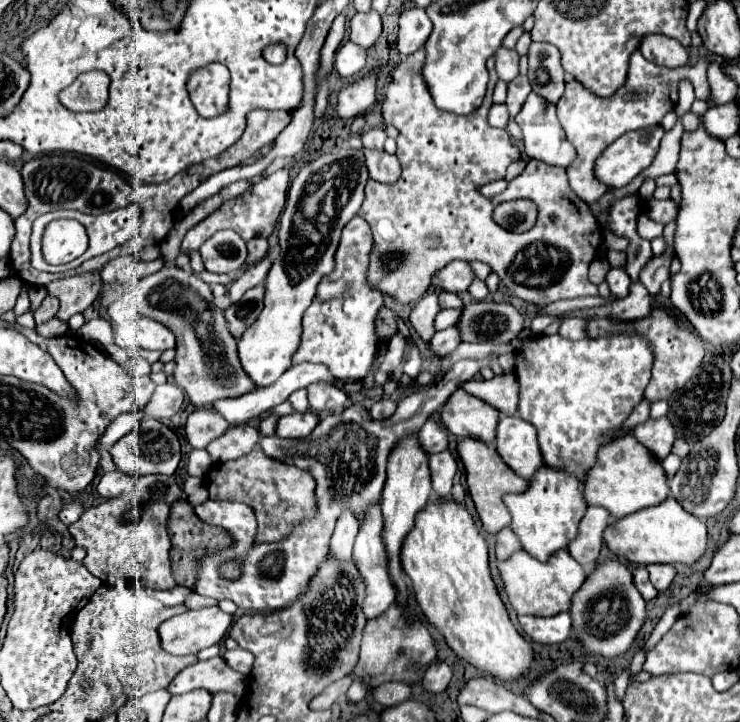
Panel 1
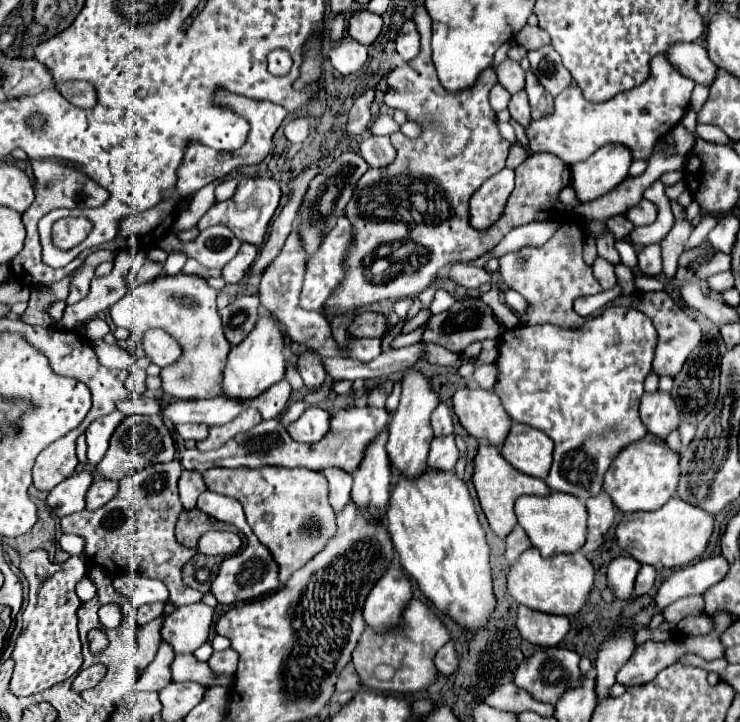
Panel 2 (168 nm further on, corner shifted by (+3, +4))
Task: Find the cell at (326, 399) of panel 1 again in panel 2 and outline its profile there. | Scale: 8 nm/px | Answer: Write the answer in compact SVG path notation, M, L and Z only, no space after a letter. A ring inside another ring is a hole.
M304 353L300 357L300 375L304 379L304 385L312 391L320 389L326 383L326 371L320 365L318 357L314 353Z

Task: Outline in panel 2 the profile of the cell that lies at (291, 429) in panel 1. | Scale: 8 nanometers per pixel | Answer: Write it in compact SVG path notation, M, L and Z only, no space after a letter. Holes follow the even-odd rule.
M308 407L294 423L286 429L294 441L300 443L316 443L328 433L328 413L318 407Z

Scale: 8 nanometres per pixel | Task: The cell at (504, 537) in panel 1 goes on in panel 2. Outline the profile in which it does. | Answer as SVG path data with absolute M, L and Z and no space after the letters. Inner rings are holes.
M516 525L510 531L510 535L504 539L504 543L506 543L506 553L504 555L506 555L506 559L510 563L514 563L522 551L526 551L528 547L532 547L530 545L530 539L526 537L526 533L524 533L524 529L520 525Z

